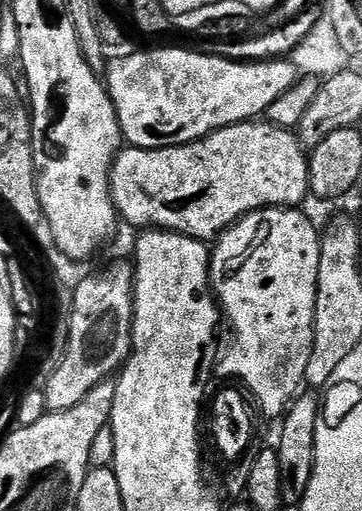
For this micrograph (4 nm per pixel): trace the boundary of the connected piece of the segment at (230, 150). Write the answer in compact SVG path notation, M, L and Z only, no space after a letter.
M253 120L215 130L184 146L167 146L161 150L143 150L137 146L121 149L112 164L108 187L112 190L117 215L130 225L169 230L208 244L250 212L268 210L272 206L299 207L300 201L310 194L308 163L309 155L291 129L274 126L267 120Z

